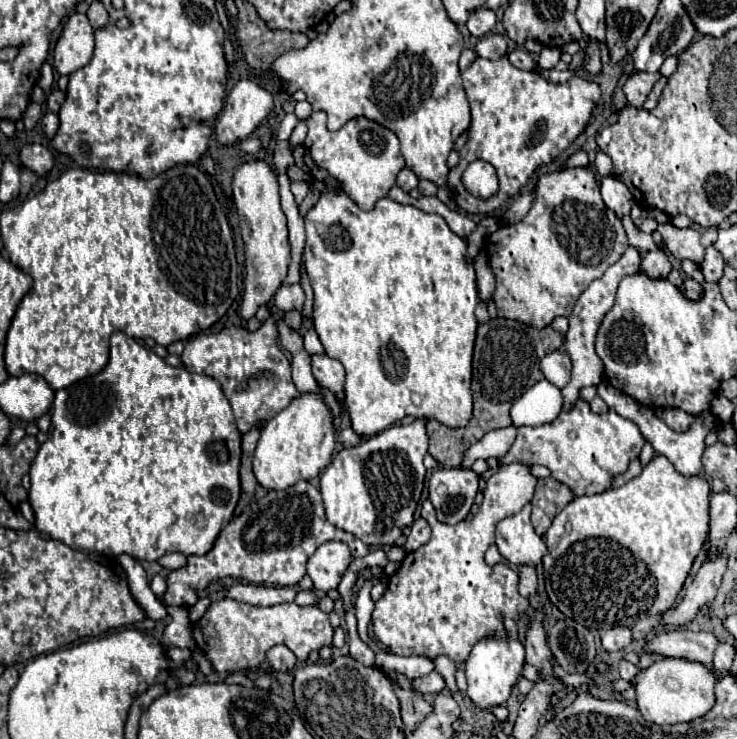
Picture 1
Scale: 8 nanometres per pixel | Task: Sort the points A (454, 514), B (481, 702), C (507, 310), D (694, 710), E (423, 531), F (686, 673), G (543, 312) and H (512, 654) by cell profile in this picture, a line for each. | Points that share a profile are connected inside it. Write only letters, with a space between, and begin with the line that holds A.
A
B H
C G
D F
E

